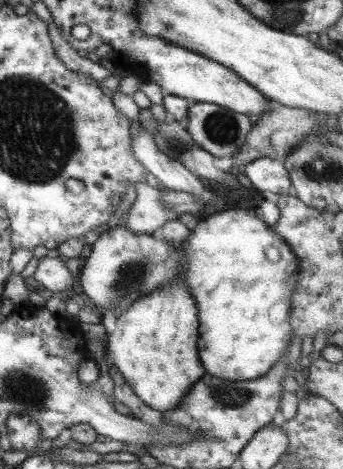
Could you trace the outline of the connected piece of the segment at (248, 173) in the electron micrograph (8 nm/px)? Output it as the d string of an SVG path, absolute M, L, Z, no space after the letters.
M258 157L241 167L241 170L258 192L270 192L276 196L286 196L292 192L282 157Z

